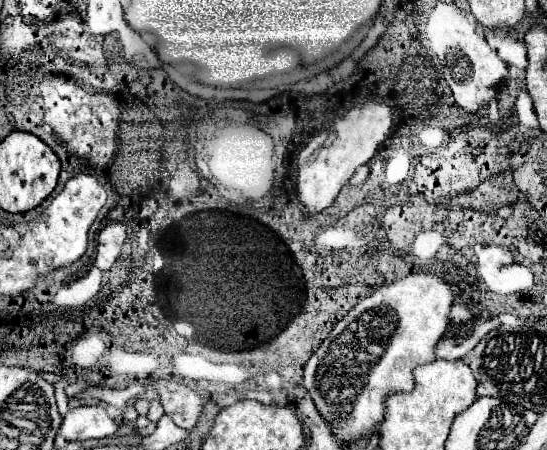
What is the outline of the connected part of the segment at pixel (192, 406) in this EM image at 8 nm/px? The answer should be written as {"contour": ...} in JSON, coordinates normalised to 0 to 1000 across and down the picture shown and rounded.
{"contour":[[[291,844],[291,849],[280,849],[280,858],[291,871],[302,920],[327,951],[349,956],[360,942],[360,933],[371,916],[375,884],[364,871],[349,867],[346,858],[335,858],[335,853],[324,853],[324,849]]]}

